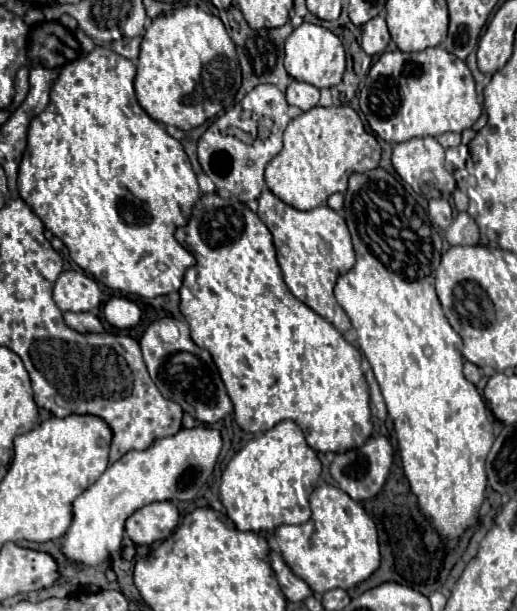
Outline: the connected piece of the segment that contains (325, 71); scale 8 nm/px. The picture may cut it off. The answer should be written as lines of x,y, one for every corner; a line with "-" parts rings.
304,22
286,38
284,66
294,80
310,82
312,86
318,86
318,88
332,88
342,80
344,64
346,64
346,54
344,54
342,42
324,26

